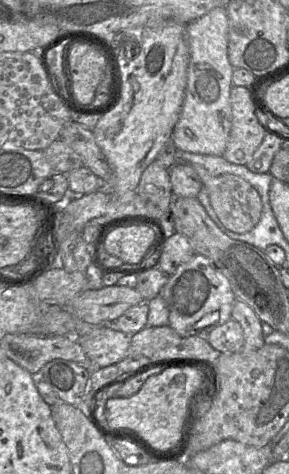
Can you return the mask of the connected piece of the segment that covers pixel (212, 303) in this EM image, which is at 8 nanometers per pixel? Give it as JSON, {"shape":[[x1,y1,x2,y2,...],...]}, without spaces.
{"shape":[[200,254,180,265,169,276,159,296,162,297,169,311,168,325,182,337,199,335,205,338,213,328,232,319,231,311,236,300,227,278,211,260]]}

